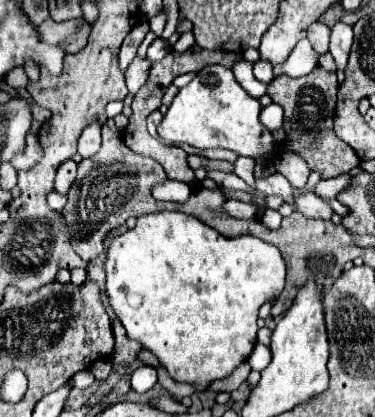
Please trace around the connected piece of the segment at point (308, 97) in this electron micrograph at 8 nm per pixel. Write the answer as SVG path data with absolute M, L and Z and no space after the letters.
M315 68L311 74L303 78L291 78L287 74L281 74L271 80L267 94L275 104L279 104L285 110L285 122L289 124L285 128L285 140L279 144L279 152L295 152L303 160L309 162L309 168L313 172L319 172L323 180L335 178L343 172L349 172L359 166L359 156L355 150L345 144L341 138L333 132L333 120L335 120L335 102L337 102L337 74L327 72L323 68Z

